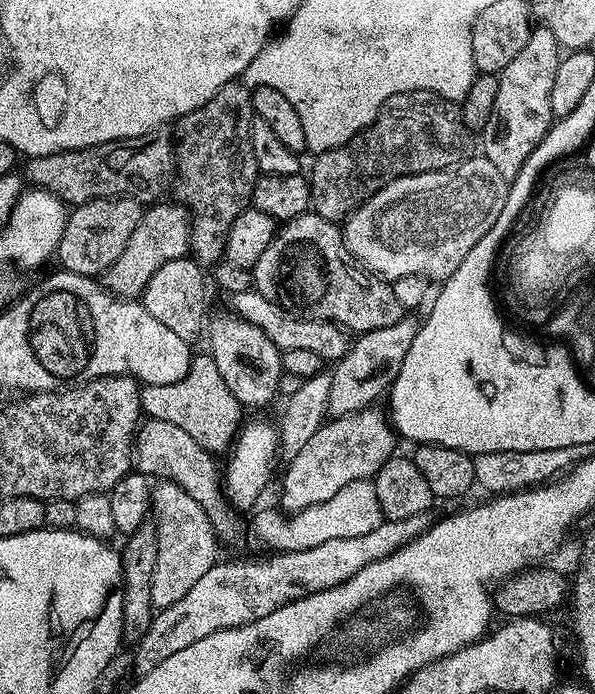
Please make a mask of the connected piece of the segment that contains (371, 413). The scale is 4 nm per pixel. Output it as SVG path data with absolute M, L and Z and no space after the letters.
M370 407L364 408L361 412L352 412L349 416L329 419L313 434L310 442L306 442L306 446L302 446L302 450L298 450L298 454L294 454L294 458L287 461L284 489L280 492L280 504L285 508L285 513L301 512L303 508L309 508L312 504L326 502L326 498L334 498L334 494L338 494L338 490L342 490L342 486L350 482L375 477L377 470L395 455L398 443L395 429L392 428L387 415L382 410L381 412L378 408Z

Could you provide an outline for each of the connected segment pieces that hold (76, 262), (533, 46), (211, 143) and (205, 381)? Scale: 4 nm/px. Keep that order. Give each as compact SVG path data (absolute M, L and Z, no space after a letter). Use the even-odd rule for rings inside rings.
M135 198L91 200L75 205L68 213L68 221L58 249L59 267L74 274L103 277L104 271L114 266L114 262L118 262L126 242L130 242L130 234L134 234L138 226L141 215L141 201Z
M546 26L533 27L530 34L530 42L526 42L525 48L518 53L518 58L510 62L500 73L500 85L498 86L498 98L494 102L494 114L490 118L488 127L482 133L484 148L482 154L502 174L502 178L511 182L522 170L522 162L526 162L528 155L542 142L548 129L554 123L552 107L550 106L550 90L554 87L554 74L558 74L558 66L562 59L560 43L554 38L554 34Z
M233 82L222 86L210 102L175 121L175 199L191 213L190 256L201 266L224 260L230 226L234 218L251 205L252 191L261 175L254 162L254 146L250 146L253 119L252 94L248 85Z
M208 354L193 355L186 378L178 378L178 382L170 382L166 386L149 384L141 387L140 406L145 417L174 422L174 426L186 430L186 434L190 434L198 446L213 454L227 453L242 427L240 399L228 389L222 374L218 374L218 366Z

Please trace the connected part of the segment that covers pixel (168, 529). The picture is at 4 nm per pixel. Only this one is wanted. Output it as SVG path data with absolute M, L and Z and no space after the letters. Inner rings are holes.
M167 478L161 479L152 489L151 515L158 530L158 562L154 562L154 582L150 582L150 598L153 609L174 606L198 578L218 562L216 543L218 537L206 510L194 502L194 498L182 486Z

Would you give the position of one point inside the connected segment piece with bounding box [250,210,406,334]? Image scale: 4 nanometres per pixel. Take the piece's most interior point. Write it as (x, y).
(307, 268)

